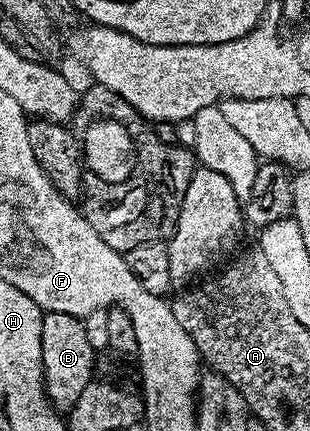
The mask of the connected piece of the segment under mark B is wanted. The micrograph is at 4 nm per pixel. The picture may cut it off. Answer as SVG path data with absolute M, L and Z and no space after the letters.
M46 313L42 321L43 379L46 382L46 395L59 410L69 411L95 376L96 350L92 343L88 343L88 331L79 318L67 313Z

